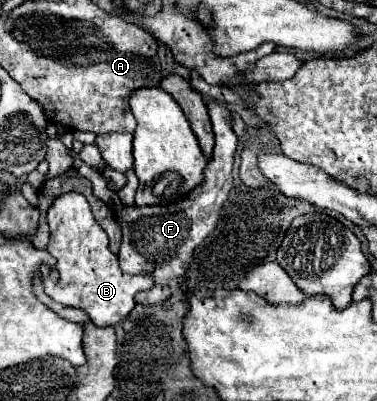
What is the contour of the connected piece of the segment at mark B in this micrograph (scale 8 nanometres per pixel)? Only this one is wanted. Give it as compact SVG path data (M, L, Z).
M78 191L62 193L54 199L54 205L48 209L48 225L50 225L50 243L48 251L56 257L56 269L60 273L60 281L44 281L46 295L54 301L84 309L92 323L98 327L116 325L122 321L136 305L136 293L154 287L152 275L130 275L124 273L118 265L118 255L108 249L108 235L96 223L86 197Z

